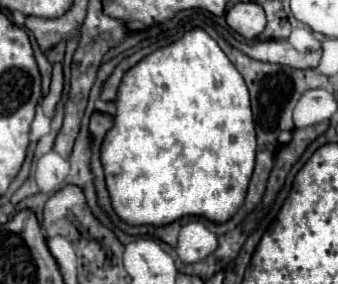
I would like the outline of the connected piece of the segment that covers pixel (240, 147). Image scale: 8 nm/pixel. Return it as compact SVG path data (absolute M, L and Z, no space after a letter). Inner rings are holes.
M193 29L193 31L185 33L179 41L175 41L167 47L161 47L161 49L153 51L151 55L147 55L145 59L141 59L135 67L131 67L125 73L119 93L117 93L117 99L115 99L115 105L117 105L117 115L115 115L115 123L113 123L111 131L105 137L105 143L101 149L101 161L103 161L105 181L107 181L113 209L125 223L129 223L129 225L169 225L169 223L173 223L181 217L189 217L189 215L205 217L213 223L225 223L239 211L239 207L245 201L249 179L251 179L251 173L255 167L255 153L257 153L255 123L253 123L249 91L245 87L245 81L241 79L239 71L233 67L233 63L227 59L227 55L221 51L221 47L217 45L217 41L213 37L209 37L203 29Z

